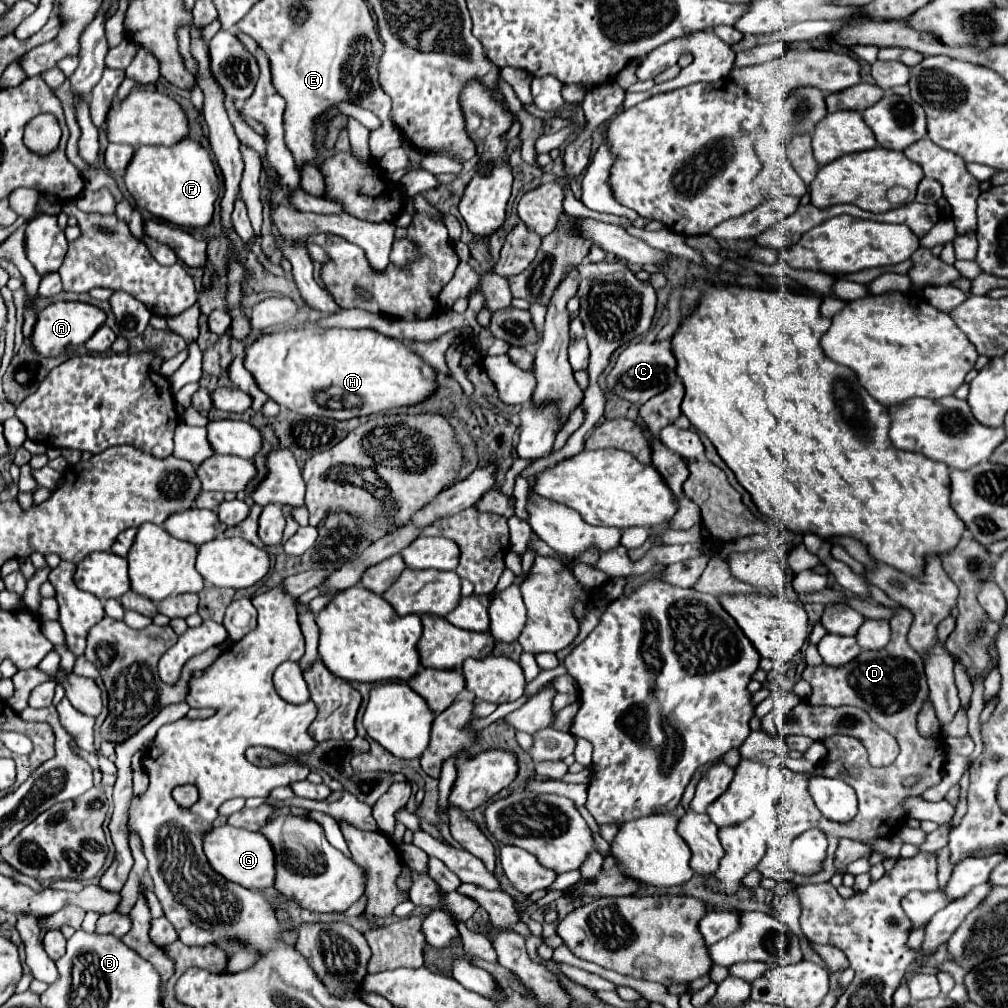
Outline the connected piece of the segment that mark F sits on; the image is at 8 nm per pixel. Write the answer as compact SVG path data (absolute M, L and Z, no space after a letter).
M191 137L173 147L137 149L125 171L125 185L139 209L177 227L199 229L209 225L219 197L219 179L209 151Z

